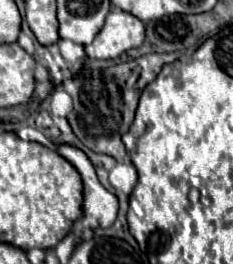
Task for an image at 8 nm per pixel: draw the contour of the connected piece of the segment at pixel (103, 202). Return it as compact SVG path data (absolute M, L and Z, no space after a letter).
M53 144L51 148L55 148L63 158L67 158L83 178L83 216L73 224L73 232L79 234L83 228L111 226L115 222L119 202L115 194L111 194L99 184L93 164L85 156L85 152L75 148L73 144Z

